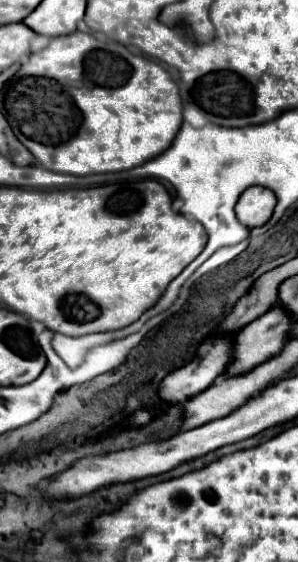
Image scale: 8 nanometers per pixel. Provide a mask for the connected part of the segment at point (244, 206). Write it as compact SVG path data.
M248 187L236 205L238 219L248 227L264 225L276 207L276 195L266 187Z

